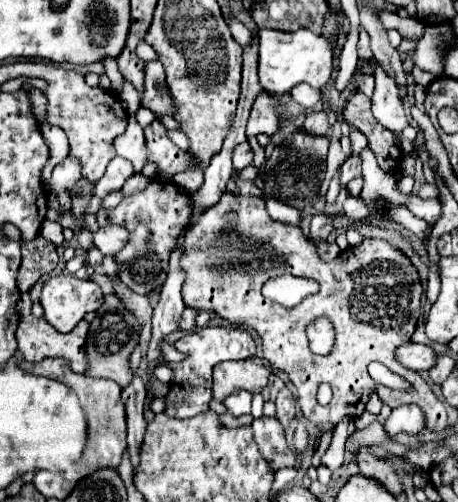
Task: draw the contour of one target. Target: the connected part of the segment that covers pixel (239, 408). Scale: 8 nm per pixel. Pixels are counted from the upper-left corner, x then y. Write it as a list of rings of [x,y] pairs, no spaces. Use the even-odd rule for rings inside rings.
[[[237,391],[237,393],[231,393],[227,399],[225,399],[225,405],[229,409],[229,413],[233,417],[241,417],[245,413],[251,413],[251,395],[245,393],[245,391]]]

